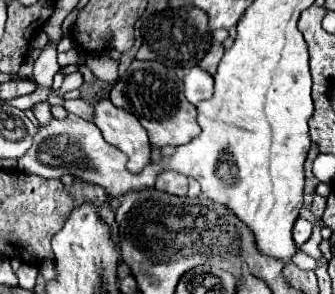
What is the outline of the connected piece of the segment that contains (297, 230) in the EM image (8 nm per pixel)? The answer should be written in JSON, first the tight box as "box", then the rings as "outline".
{"box":[294,217,312,245],"outline":[[[298,217],[296,223],[294,223],[294,241],[296,241],[296,245],[306,243],[310,239],[310,235],[312,235],[312,223]]]}

